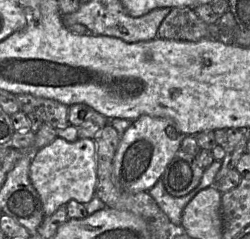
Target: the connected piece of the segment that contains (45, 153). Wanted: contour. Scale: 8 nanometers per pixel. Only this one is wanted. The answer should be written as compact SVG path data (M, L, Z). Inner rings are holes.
M57 137L53 142L38 150L32 157L29 177L39 194L45 217L70 200L87 204L95 195L97 182L96 143L91 138L79 138L75 142Z

